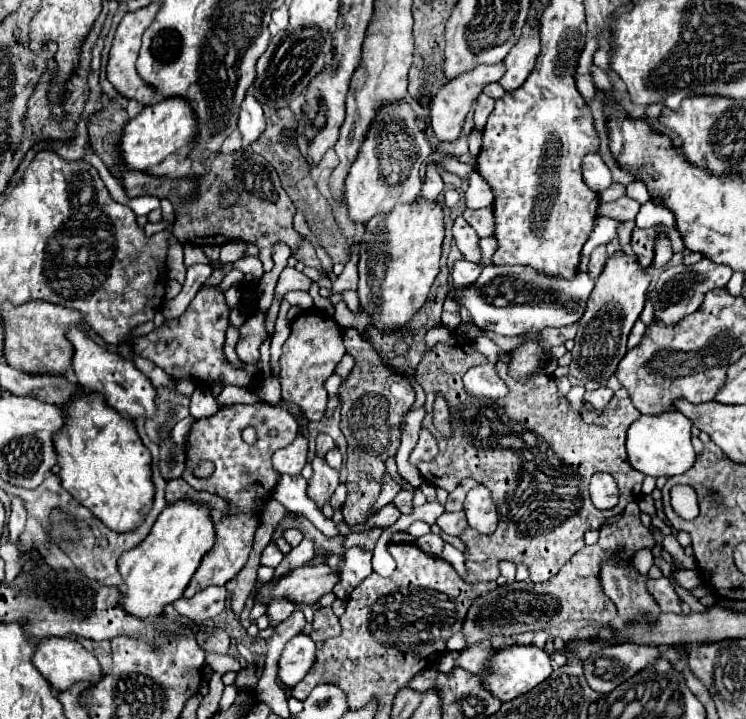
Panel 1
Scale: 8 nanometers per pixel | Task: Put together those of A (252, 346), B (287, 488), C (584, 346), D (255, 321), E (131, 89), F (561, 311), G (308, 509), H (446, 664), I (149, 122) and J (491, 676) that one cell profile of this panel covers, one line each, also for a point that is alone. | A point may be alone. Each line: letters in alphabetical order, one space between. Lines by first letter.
A D
B G
C
E
F
H
I
J

